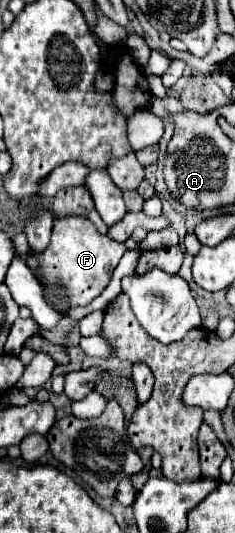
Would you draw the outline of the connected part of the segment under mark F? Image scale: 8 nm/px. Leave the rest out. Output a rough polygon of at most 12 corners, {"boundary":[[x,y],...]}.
{"boundary":[[85,216],[55,222],[35,258],[69,306],[107,288],[125,250]]}

